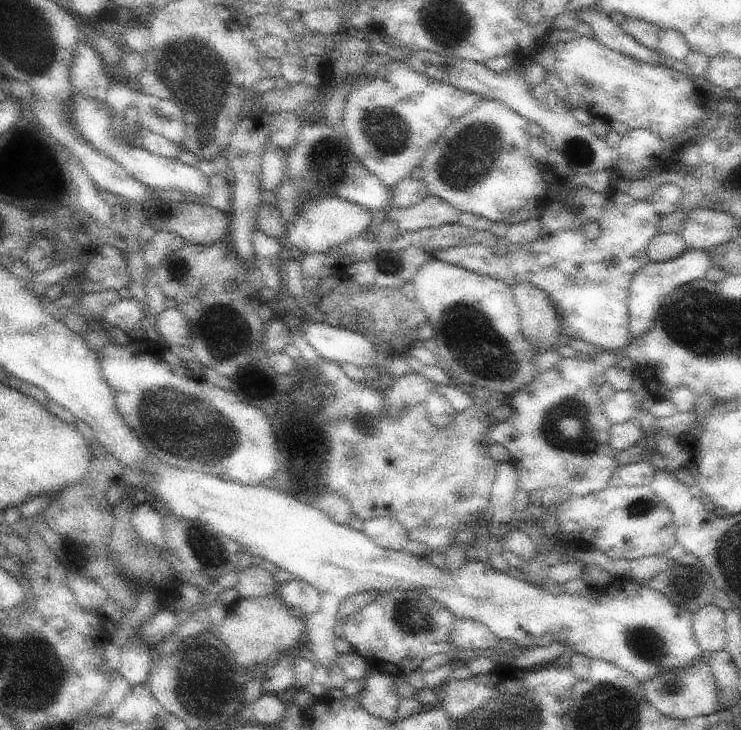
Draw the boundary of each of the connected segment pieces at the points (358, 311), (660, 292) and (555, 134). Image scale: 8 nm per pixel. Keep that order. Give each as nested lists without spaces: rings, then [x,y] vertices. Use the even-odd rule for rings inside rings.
[[[341,276],[335,288],[319,300],[317,308],[325,314],[325,324],[359,332],[363,338],[367,338],[375,346],[377,354],[385,360],[383,370],[387,368],[387,360],[397,358],[399,354],[407,356],[407,346],[413,344],[417,336],[417,328],[421,328],[421,324],[425,324],[427,320],[417,300],[405,298],[399,288],[359,286],[349,276]]]
[[[687,248],[675,260],[669,260],[669,262],[663,262],[663,264],[649,262],[639,272],[635,272],[633,282],[629,286],[629,304],[627,304],[629,306],[629,334],[631,334],[631,340],[635,340],[641,334],[653,330],[653,320],[655,320],[655,314],[659,312],[663,300],[669,298],[671,292],[675,292],[679,286],[703,280],[705,274],[709,272],[711,264],[713,262],[711,262],[711,258],[709,258],[709,254],[705,250]]]
[[[413,52],[403,60],[403,64],[407,64],[411,70],[415,70],[419,74],[429,76],[431,80],[453,84],[461,90],[469,90],[473,94],[479,94],[485,100],[505,102],[509,108],[513,108],[523,118],[533,120],[535,124],[539,124],[543,128],[545,136],[553,138],[553,148],[567,160],[569,168],[573,168],[573,174],[585,176],[585,174],[593,174],[597,170],[607,170],[607,172],[613,172],[615,176],[621,176],[619,168],[617,168],[617,152],[613,148],[609,148],[607,144],[603,144],[603,140],[589,126],[583,126],[573,118],[573,110],[563,94],[553,110],[545,110],[535,100],[535,96],[531,94],[531,88],[527,86],[525,78],[523,78],[525,66],[515,64],[511,70],[495,74],[493,70],[485,68],[483,64],[461,60],[457,56],[441,56],[441,54],[433,54],[433,52]]]

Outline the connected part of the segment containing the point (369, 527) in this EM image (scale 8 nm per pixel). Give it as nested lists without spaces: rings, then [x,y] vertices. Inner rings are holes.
[[[373,518],[365,524],[363,534],[385,550],[403,550],[409,534],[395,518]]]

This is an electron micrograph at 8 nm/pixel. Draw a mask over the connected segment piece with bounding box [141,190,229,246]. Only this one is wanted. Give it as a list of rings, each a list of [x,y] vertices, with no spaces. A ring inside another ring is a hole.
[[[153,190],[153,198],[147,202],[141,202],[141,208],[145,210],[147,224],[149,226],[163,226],[163,232],[175,232],[183,240],[195,244],[195,246],[211,246],[213,242],[221,242],[229,228],[229,214],[223,214],[211,206],[205,204],[191,204],[191,202],[173,202],[171,206],[161,204],[159,190]]]

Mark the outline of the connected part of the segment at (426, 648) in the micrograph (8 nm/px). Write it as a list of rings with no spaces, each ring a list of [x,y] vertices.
[[[385,592],[377,594],[365,608],[345,620],[343,638],[369,664],[369,670],[385,672],[391,678],[407,676],[433,654],[453,654],[451,632],[457,618],[437,600],[413,592]]]

